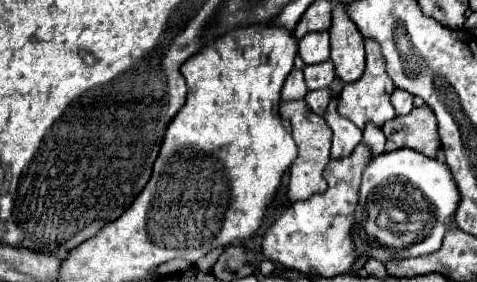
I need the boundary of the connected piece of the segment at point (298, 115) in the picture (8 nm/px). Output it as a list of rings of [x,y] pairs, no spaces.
[[[295,100],[295,102],[283,102],[281,104],[281,116],[291,122],[293,128],[293,138],[297,142],[297,158],[291,164],[291,176],[289,176],[289,200],[307,200],[309,196],[327,190],[327,182],[323,180],[323,170],[329,162],[329,150],[331,150],[331,128],[327,126],[323,116],[317,116],[305,100]]]

